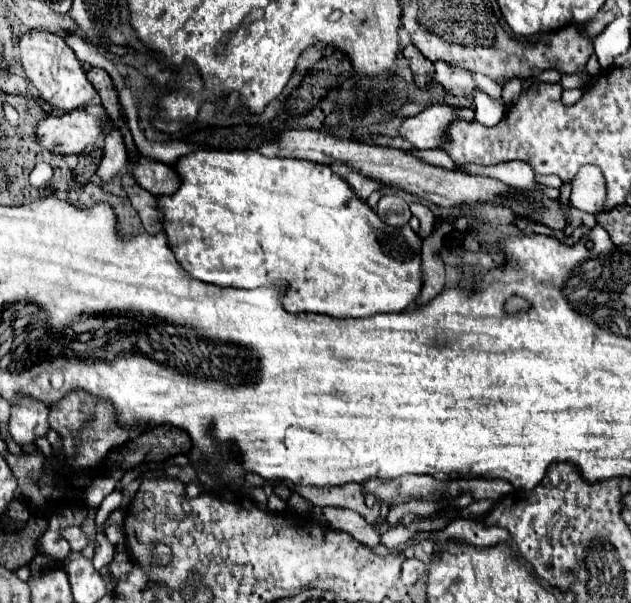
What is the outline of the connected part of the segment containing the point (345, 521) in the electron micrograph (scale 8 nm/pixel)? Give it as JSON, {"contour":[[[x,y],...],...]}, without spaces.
{"contour":[[[326,508],[326,518],[322,514],[322,516],[318,516],[318,520],[326,520],[326,524],[330,524],[332,528],[352,534],[362,544],[380,546],[380,534],[376,532],[376,526],[366,522],[364,516],[360,516],[360,514],[352,512],[352,510]]]}

